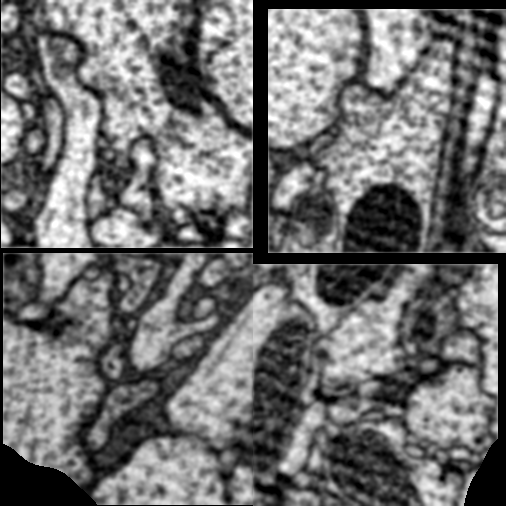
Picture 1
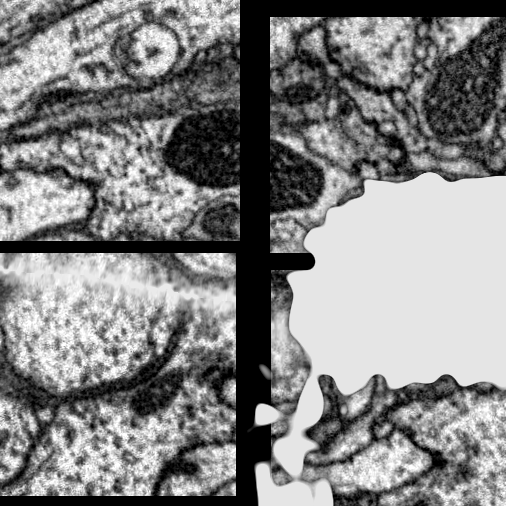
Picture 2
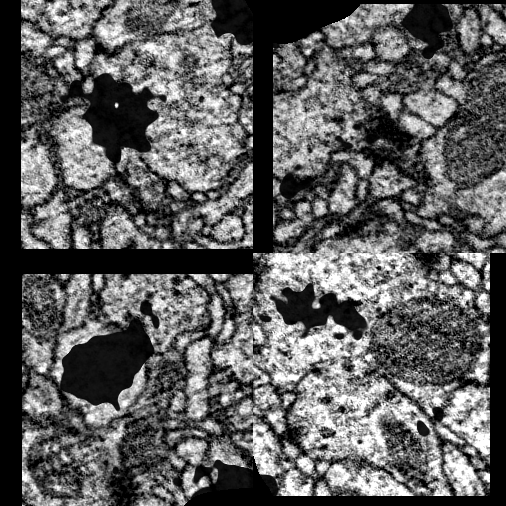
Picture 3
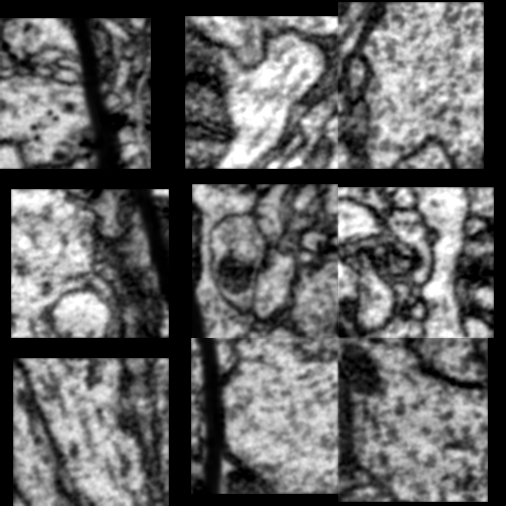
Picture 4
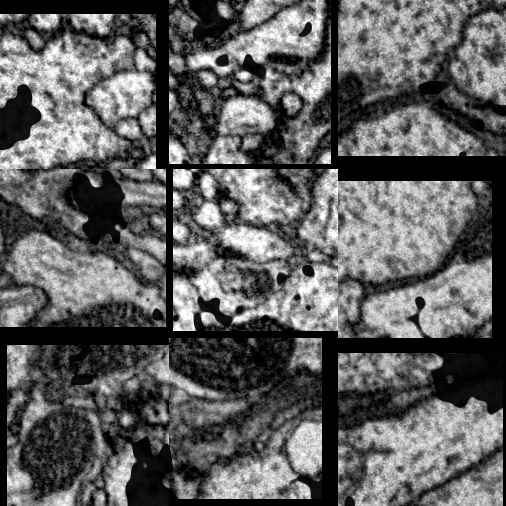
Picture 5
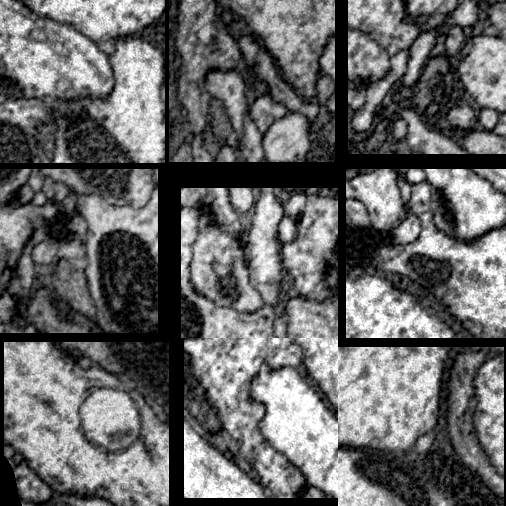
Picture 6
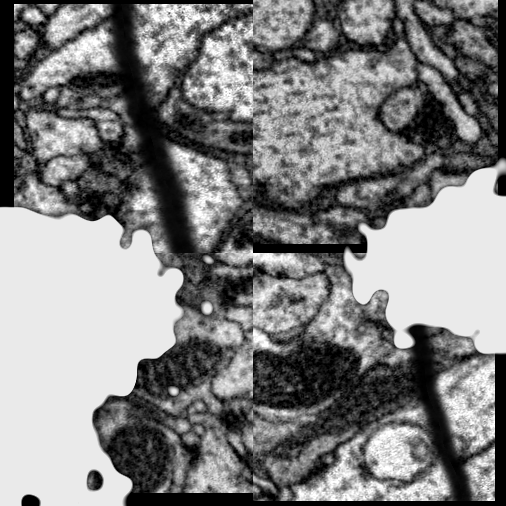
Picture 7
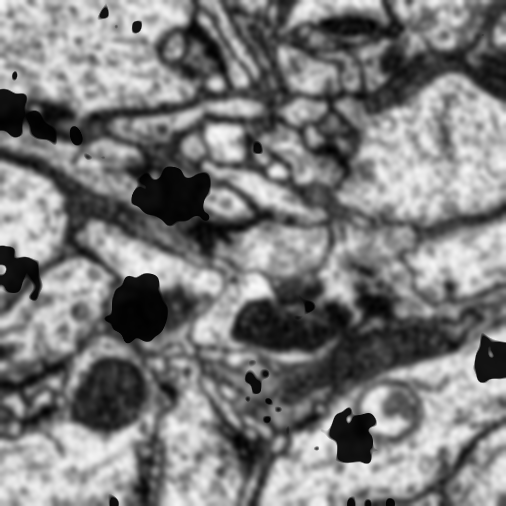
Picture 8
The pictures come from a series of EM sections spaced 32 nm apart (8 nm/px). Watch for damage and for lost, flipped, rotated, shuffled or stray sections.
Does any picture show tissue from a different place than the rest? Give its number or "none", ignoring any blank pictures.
3

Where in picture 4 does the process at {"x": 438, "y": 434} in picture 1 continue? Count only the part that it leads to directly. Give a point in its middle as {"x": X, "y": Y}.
{"x": 52, "y": 120}

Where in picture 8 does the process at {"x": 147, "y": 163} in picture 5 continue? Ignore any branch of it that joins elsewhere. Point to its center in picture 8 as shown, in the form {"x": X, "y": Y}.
{"x": 226, "y": 140}

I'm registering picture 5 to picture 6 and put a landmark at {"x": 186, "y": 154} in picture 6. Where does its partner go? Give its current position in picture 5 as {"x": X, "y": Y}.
{"x": 139, "y": 257}

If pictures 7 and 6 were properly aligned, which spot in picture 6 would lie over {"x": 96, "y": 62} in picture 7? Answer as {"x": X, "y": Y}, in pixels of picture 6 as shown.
{"x": 463, "y": 204}

